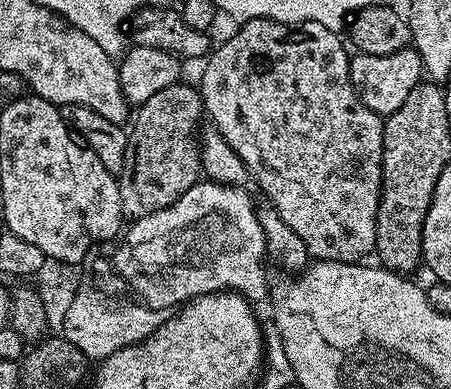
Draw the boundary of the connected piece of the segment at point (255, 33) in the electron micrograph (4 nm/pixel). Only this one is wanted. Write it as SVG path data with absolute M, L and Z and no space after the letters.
M247 18L247 19L245 19L245 21L243 21L243 22L242 22L242 23L241 23L241 25L239 25L239 26L242 26L242 27L240 27L240 28L239 28L239 30L238 30L238 31L236 31L236 32L235 32L235 34L234 34L234 35L232 35L232 36L231 36L231 38L230 38L230 39L228 39L228 40L227 40L227 42L226 42L226 43L224 43L224 44L223 44L223 46L222 46L222 47L220 47L220 48L219 48L219 50L218 50L218 47L217 47L217 49L215 49L215 50L214 50L214 51L213 51L213 53L211 53L211 54L210 54L210 55L209 55L209 57L207 57L207 58L206 58L206 59L205 59L205 62L204 62L204 65L206 65L206 67L204 67L204 68L203 68L203 70L202 70L202 82L201 82L201 81L200 81L200 93L201 93L201 95L202 95L202 105L203 105L203 107L204 107L204 110L205 110L205 113L206 113L206 114L207 114L207 115L208 115L208 118L211 118L211 120L212 120L212 121L214 121L214 126L213 126L213 129L214 129L214 130L215 130L215 131L216 131L216 132L217 132L217 134L219 134L219 135L220 135L220 136L224 136L224 140L225 140L225 141L226 141L226 143L227 143L227 144L229 144L229 146L230 146L230 147L231 147L231 148L232 148L232 152L236 152L236 156L240 156L240 160L244 160L244 164L245 164L245 165L246 165L246 169L247 169L247 171L248 171L248 174L249 174L249 177L250 177L250 178L251 178L251 179L253 179L253 181L254 181L254 178L255 178L255 180L256 180L256 181L258 181L258 186L259 186L259 188L260 188L260 189L262 189L262 190L263 190L263 192L264 192L264 193L266 193L266 198L265 198L265 201L266 201L266 202L267 202L267 203L269 203L269 205L271 205L271 206L273 206L273 208L274 208L274 210L275 210L275 212L277 212L277 213L278 213L278 214L279 214L279 215L280 215L280 217L281 217L281 218L282 218L282 219L283 219L283 220L284 220L284 224L288 224L288 228L292 228L292 232L296 232L296 236L300 236L300 240L304 240L304 244L305 244L305 245L306 245L306 247L307 247L307 248L308 248L308 252L309 252L309 253L310 253L310 257L311 257L311 259L314 259L314 260L321 260L321 261L323 261L323 262L353 262L353 263L355 263L355 264L358 264L358 263L361 263L361 262L362 262L362 261L363 261L363 260L366 260L366 259L369 259L369 258L366 258L366 257L368 257L368 256L369 256L369 257L371 257L371 255L373 255L373 254L374 254L374 245L375 245L375 244L376 244L376 216L377 216L377 215L378 215L378 201L379 201L379 200L380 200L380 196L381 196L381 195L382 195L382 124L383 124L383 121L384 121L384 118L383 118L383 115L380 115L380 114L377 114L377 113L376 113L376 112L372 112L372 108L368 108L368 104L364 104L364 100L360 100L360 96L359 96L359 95L358 95L358 93L357 93L357 92L356 92L356 88L352 88L352 84L351 84L351 83L350 83L350 60L351 60L351 55L350 55L350 54L349 54L349 53L347 53L347 54L346 54L346 50L347 50L347 47L346 47L346 46L345 46L345 45L344 45L344 42L343 42L343 46L344 46L344 47L342 47L342 42L341 42L341 40L340 40L340 39L338 39L338 37L340 37L340 34L339 34L339 31L337 31L337 30L329 30L329 29L328 29L328 28L324 28L324 24L316 24L316 23L315 23L315 22L295 22L295 23L293 23L293 24L287 24L287 23L284 23L284 22L274 22L274 21L273 21L273 20L272 20L272 19L270 19L270 18Z

